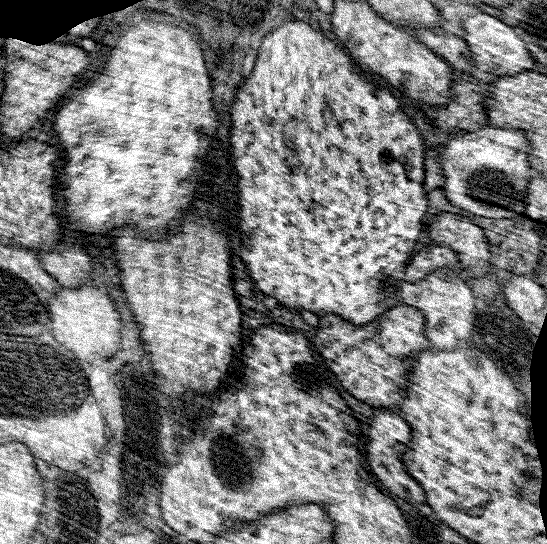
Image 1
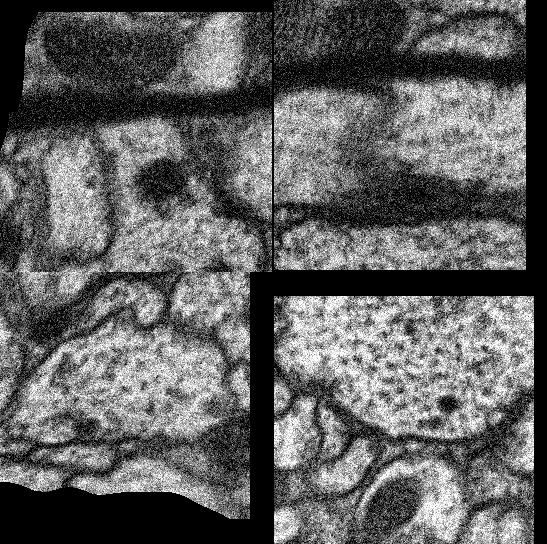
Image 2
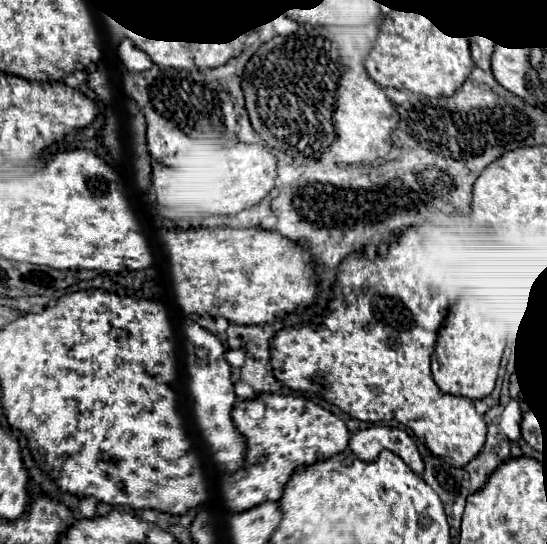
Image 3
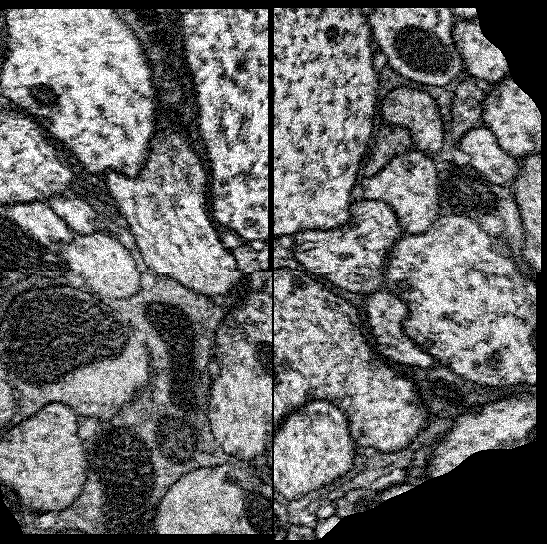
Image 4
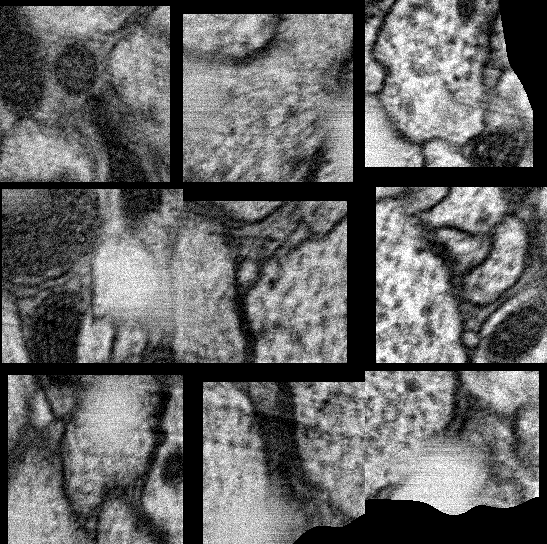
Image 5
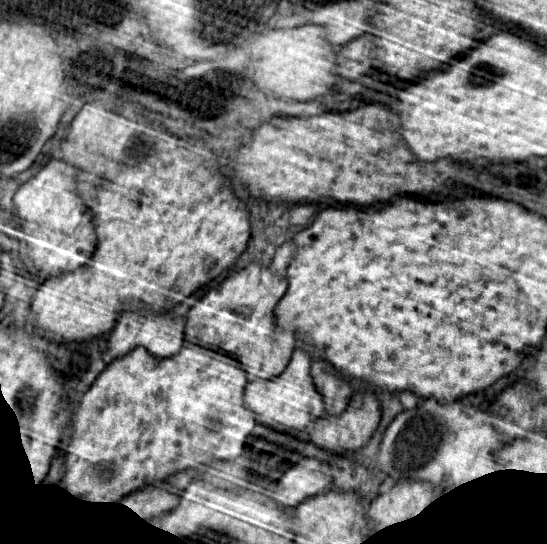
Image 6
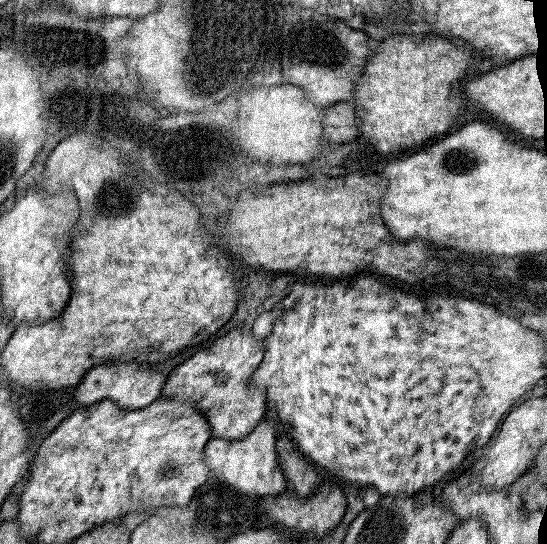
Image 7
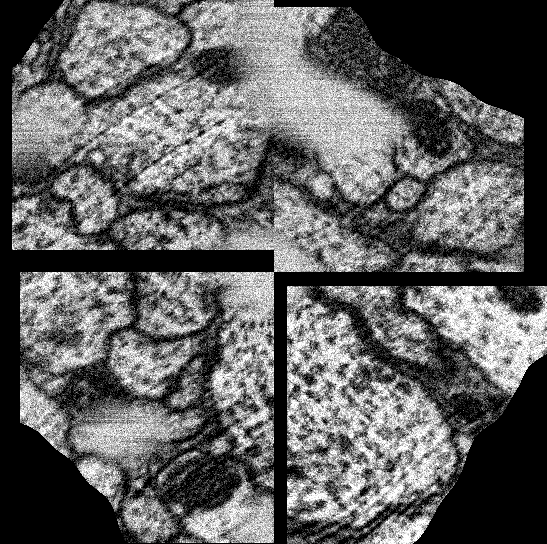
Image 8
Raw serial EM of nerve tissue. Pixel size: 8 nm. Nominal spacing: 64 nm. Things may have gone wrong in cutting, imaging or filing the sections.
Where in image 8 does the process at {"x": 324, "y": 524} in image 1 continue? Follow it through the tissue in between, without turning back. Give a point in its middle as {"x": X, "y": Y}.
{"x": 117, "y": 44}

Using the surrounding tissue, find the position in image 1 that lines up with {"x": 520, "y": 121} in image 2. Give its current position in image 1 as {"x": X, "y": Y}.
{"x": 139, "y": 106}

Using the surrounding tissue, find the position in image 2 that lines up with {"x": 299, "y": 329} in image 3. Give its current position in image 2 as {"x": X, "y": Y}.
{"x": 244, "y": 217}

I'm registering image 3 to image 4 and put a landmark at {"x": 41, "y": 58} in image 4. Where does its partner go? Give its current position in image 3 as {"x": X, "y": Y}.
{"x": 49, "y": 199}

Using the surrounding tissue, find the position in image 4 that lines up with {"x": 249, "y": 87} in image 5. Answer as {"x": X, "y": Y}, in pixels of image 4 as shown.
{"x": 302, "y": 363}

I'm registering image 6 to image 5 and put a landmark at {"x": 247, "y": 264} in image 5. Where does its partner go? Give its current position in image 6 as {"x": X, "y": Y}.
{"x": 288, "y": 217}

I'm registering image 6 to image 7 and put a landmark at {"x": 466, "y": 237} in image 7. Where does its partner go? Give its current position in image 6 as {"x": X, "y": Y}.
{"x": 498, "y": 144}

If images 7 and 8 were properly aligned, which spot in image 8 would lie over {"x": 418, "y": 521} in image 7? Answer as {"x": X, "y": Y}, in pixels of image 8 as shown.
{"x": 237, "y": 507}

